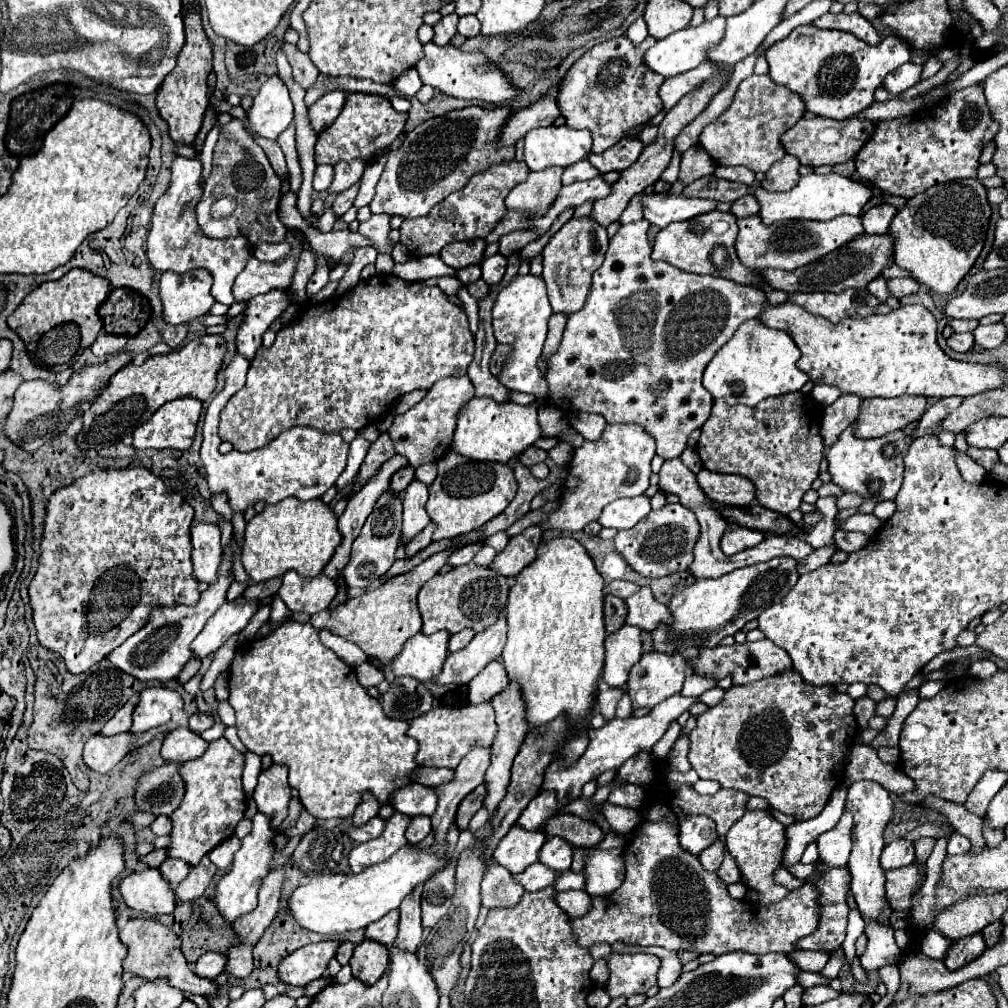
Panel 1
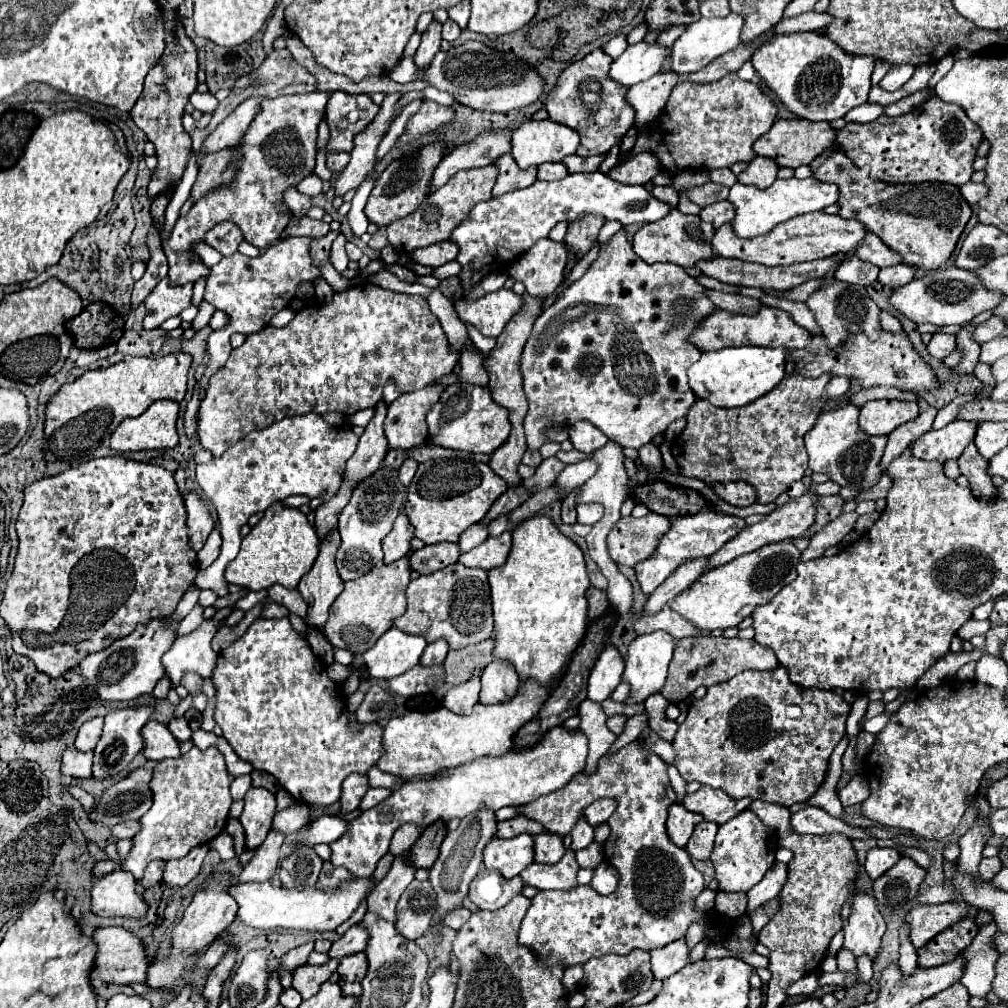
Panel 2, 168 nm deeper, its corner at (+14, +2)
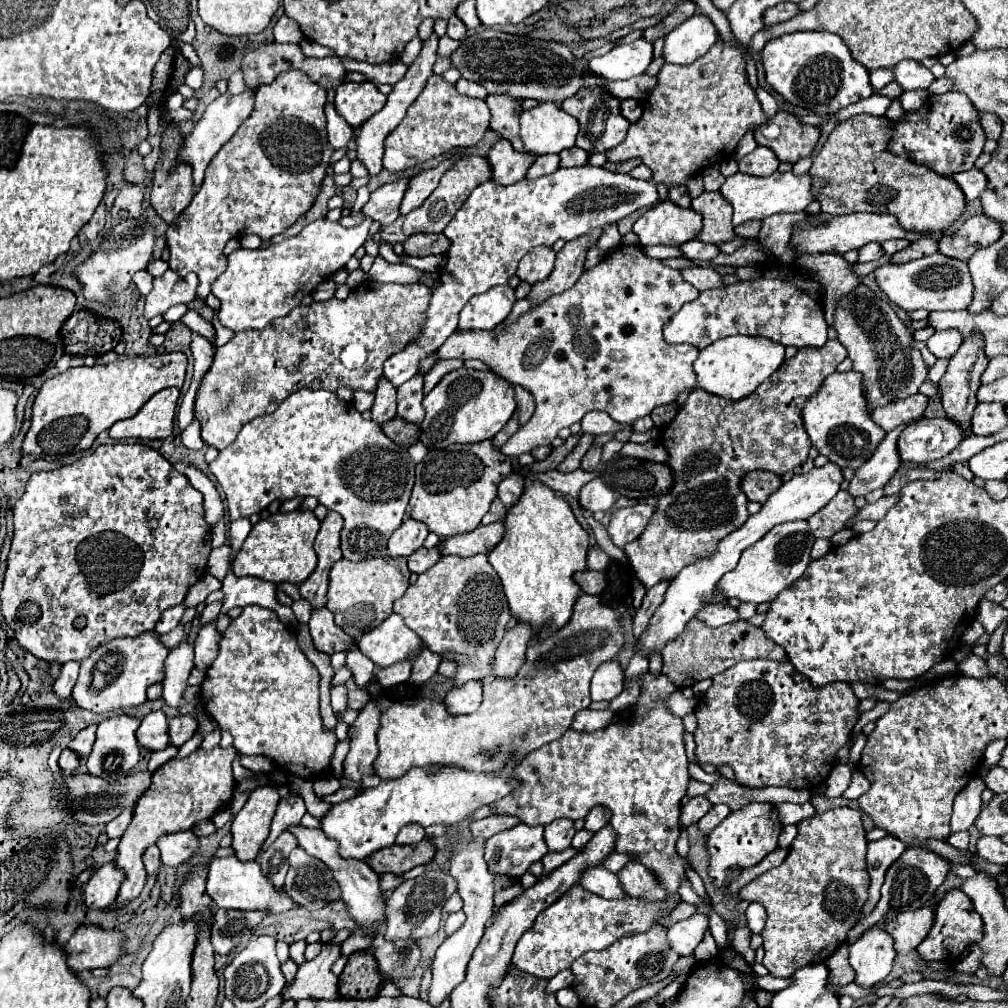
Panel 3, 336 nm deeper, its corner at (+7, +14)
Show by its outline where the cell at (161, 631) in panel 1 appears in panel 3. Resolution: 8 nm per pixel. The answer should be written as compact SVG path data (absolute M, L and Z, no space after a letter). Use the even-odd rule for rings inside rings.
M156 630L142 632L136 638L116 638L108 644L98 646L86 660L80 664L80 676L72 690L74 702L92 712L118 712L128 706L138 706L146 700L148 686L162 682L164 678L164 660L168 648L162 644Z

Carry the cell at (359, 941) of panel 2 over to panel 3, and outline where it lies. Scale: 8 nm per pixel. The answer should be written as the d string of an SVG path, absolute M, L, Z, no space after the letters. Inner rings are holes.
M324 942L322 944L322 952L310 960L310 962L304 962L300 968L298 968L298 974L294 978L294 982L290 986L286 986L282 990L282 996L288 1000L304 1000L304 998L322 998L322 1000L338 1000L340 994L338 994L338 978L330 972L332 964L340 958L340 944L332 944L332 942Z

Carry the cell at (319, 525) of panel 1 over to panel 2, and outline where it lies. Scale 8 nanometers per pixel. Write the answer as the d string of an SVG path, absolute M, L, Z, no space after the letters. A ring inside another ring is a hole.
M275 502L269 510L265 510L259 524L243 538L237 558L229 562L225 570L225 580L247 590L269 590L273 584L297 588L299 580L311 570L317 554L319 538L305 514L297 508L285 508L281 502Z

